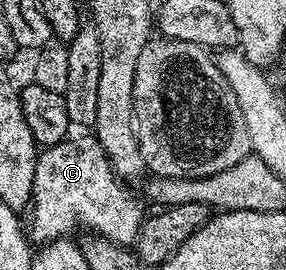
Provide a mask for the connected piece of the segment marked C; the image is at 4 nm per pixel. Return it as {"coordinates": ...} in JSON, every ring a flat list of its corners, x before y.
{"coordinates":[[93,137,67,138,66,142,45,148,39,154,32,181,32,197,28,208,28,235,38,245,69,236,78,223,90,233,104,236,108,241,133,244,142,226,144,212,127,184,115,175,104,149]]}

